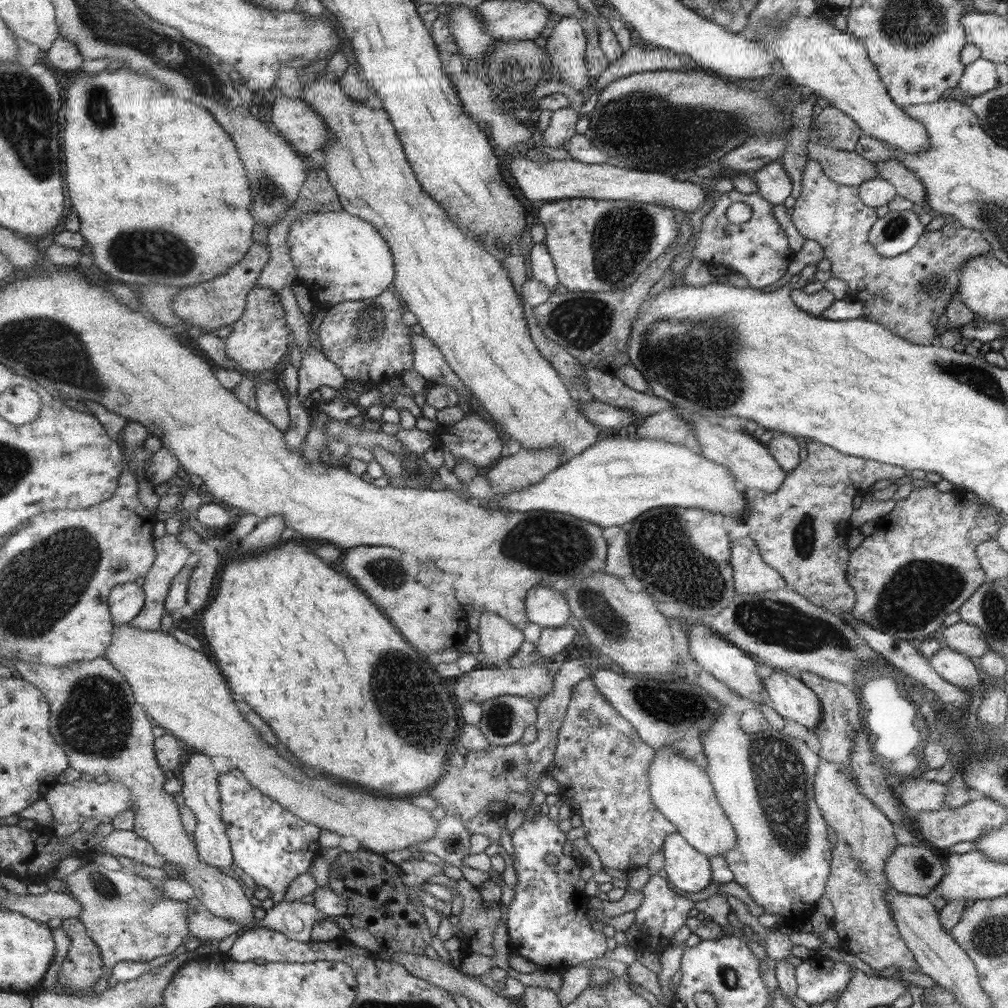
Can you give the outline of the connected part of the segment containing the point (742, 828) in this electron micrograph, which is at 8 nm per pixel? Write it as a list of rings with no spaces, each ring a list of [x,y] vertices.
[[[719,703],[720,713],[701,736],[701,741],[708,756],[709,766],[705,771],[711,779],[720,806],[736,833],[735,846],[723,853],[722,857],[732,872],[733,880],[749,894],[753,902],[761,906],[764,913],[783,918],[777,926],[784,924],[800,932],[800,926],[807,920],[784,918],[809,916],[815,912],[815,902],[826,890],[825,880],[828,880],[829,860],[832,860],[824,818],[821,818],[822,814],[819,814],[818,806],[813,802],[813,772],[818,770],[819,756],[813,754],[805,742],[789,737],[773,727],[758,733],[741,731],[738,723],[740,714],[727,703]]]

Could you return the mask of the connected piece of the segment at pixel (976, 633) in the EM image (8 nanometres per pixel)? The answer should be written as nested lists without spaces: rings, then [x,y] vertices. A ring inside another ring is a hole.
[[[959,621],[939,632],[938,639],[943,645],[965,657],[977,657],[986,654],[987,642],[979,628]]]

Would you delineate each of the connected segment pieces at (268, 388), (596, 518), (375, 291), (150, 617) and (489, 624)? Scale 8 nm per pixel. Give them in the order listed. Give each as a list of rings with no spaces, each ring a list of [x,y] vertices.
[[[257,377],[255,381],[256,409],[255,412],[263,415],[269,423],[279,428],[282,432],[289,426],[288,402],[279,386],[274,381],[262,380]]]
[[[624,434],[598,439],[587,449],[583,449],[575,457],[569,458],[560,463],[559,468],[552,470],[543,480],[528,488],[519,489],[511,493],[503,493],[502,497],[494,495],[494,488],[489,484],[486,475],[476,473],[471,479],[461,482],[463,490],[471,496],[474,503],[477,500],[485,502],[495,501],[497,506],[502,506],[506,511],[529,512],[536,510],[551,511],[597,524],[601,528],[607,526],[619,526],[632,521],[635,516],[640,516],[646,510],[663,506],[699,508],[708,510],[715,514],[724,514],[726,517],[731,514],[731,523],[738,523],[743,520],[745,512],[745,498],[741,490],[735,486],[735,477],[725,468],[716,462],[711,462],[701,454],[690,451],[688,447],[674,445],[670,442],[653,439],[630,440]]]
[[[344,211],[299,214],[288,226],[286,245],[297,283],[309,291],[315,306],[320,310],[326,311],[345,301],[377,297],[385,289],[390,288],[389,282],[395,277],[395,263],[391,262],[392,251],[385,239],[381,238],[372,223]]]
[[[175,535],[157,537],[154,542],[156,558],[151,568],[144,574],[144,606],[130,623],[139,631],[160,631],[160,620],[165,614],[163,601],[168,591],[168,584],[185,564],[191,554]]]
[[[483,612],[479,615],[479,628],[477,628],[477,636],[479,638],[479,652],[483,654],[481,666],[492,669],[505,667],[505,663],[511,658],[520,646],[524,643],[524,637],[517,627],[512,623],[501,618],[501,615],[493,614],[493,612]]]

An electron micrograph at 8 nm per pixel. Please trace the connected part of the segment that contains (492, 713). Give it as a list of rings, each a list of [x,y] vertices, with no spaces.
[[[512,695],[480,703],[478,729],[490,746],[509,746],[518,741],[525,726],[536,721],[535,703]]]

